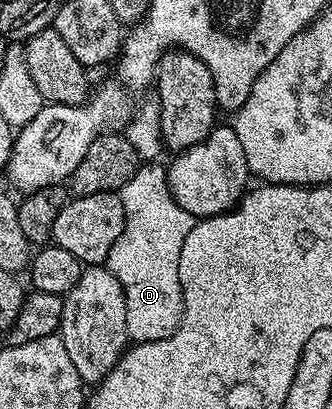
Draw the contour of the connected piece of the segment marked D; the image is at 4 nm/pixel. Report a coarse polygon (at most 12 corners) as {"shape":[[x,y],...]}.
{"shape":[[145,162],[118,194],[106,260],[133,344],[180,327],[194,217]]}

